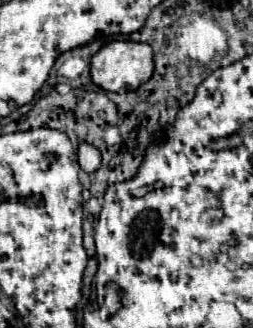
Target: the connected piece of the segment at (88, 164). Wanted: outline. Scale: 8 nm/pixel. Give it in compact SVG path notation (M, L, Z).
M83 143L78 148L78 163L82 170L93 173L101 165L101 155L93 145Z

